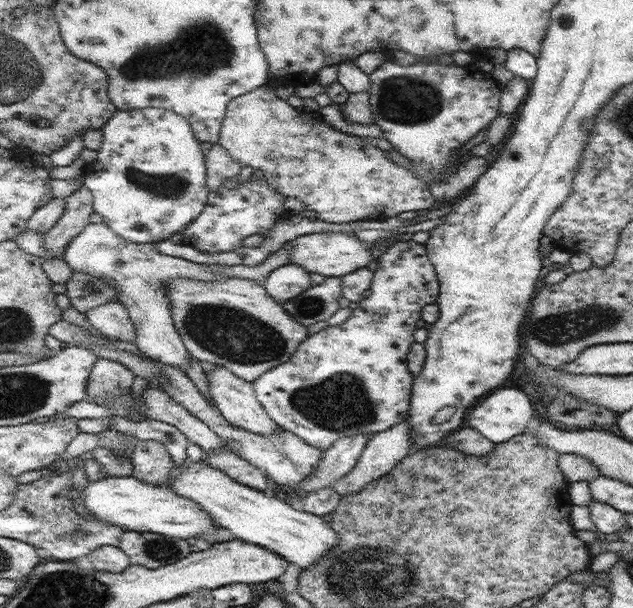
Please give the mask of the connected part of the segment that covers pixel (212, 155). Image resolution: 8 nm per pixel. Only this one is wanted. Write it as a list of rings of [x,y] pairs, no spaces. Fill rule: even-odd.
[[[220,143],[212,145],[206,155],[206,191],[216,191],[222,187],[226,179],[238,175],[240,175],[238,161],[232,159]]]

